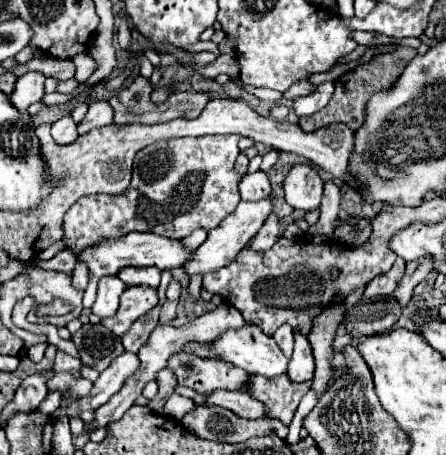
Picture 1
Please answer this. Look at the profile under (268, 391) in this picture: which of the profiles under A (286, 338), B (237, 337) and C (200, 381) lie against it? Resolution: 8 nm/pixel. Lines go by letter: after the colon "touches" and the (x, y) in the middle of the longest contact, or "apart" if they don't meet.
A: apart
B: touches (267, 377)
C: touches (246, 381)

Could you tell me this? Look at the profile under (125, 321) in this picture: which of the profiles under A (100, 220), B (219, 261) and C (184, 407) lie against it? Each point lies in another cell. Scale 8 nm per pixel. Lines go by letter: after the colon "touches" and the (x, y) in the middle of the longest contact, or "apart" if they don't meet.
A: apart
B: apart
C: apart

